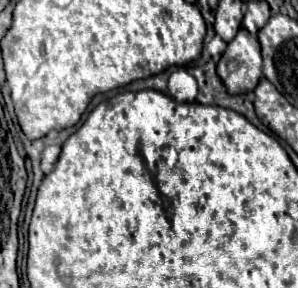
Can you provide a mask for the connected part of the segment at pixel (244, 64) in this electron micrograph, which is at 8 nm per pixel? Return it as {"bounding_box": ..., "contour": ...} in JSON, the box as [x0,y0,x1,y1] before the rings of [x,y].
{"bounding_box":[218,28,262,96],"contour":[[[240,28],[236,38],[228,42],[228,48],[218,62],[218,76],[232,96],[252,92],[262,78],[262,56],[258,38]]]}

